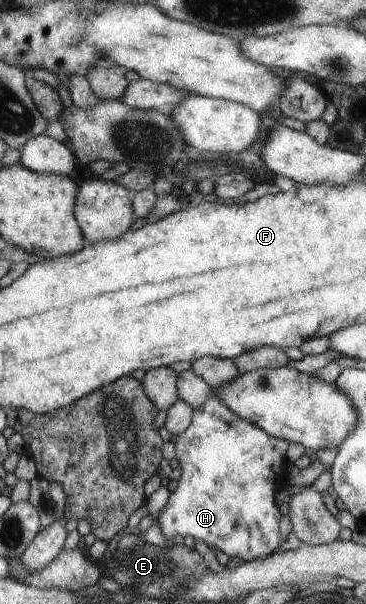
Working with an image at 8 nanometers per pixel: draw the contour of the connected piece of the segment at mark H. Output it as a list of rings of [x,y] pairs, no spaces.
[[[211,395],[194,409],[192,424],[177,436],[175,444],[182,474],[177,481],[177,489],[170,492],[169,501],[159,519],[168,542],[184,545],[184,536],[192,535],[195,540],[204,541],[208,546],[223,551],[229,557],[239,557],[244,562],[263,559],[275,552],[281,545],[281,511],[275,503],[277,471],[283,471],[283,455],[285,449],[289,449],[287,440],[273,437],[261,426],[239,417],[217,395]]]

